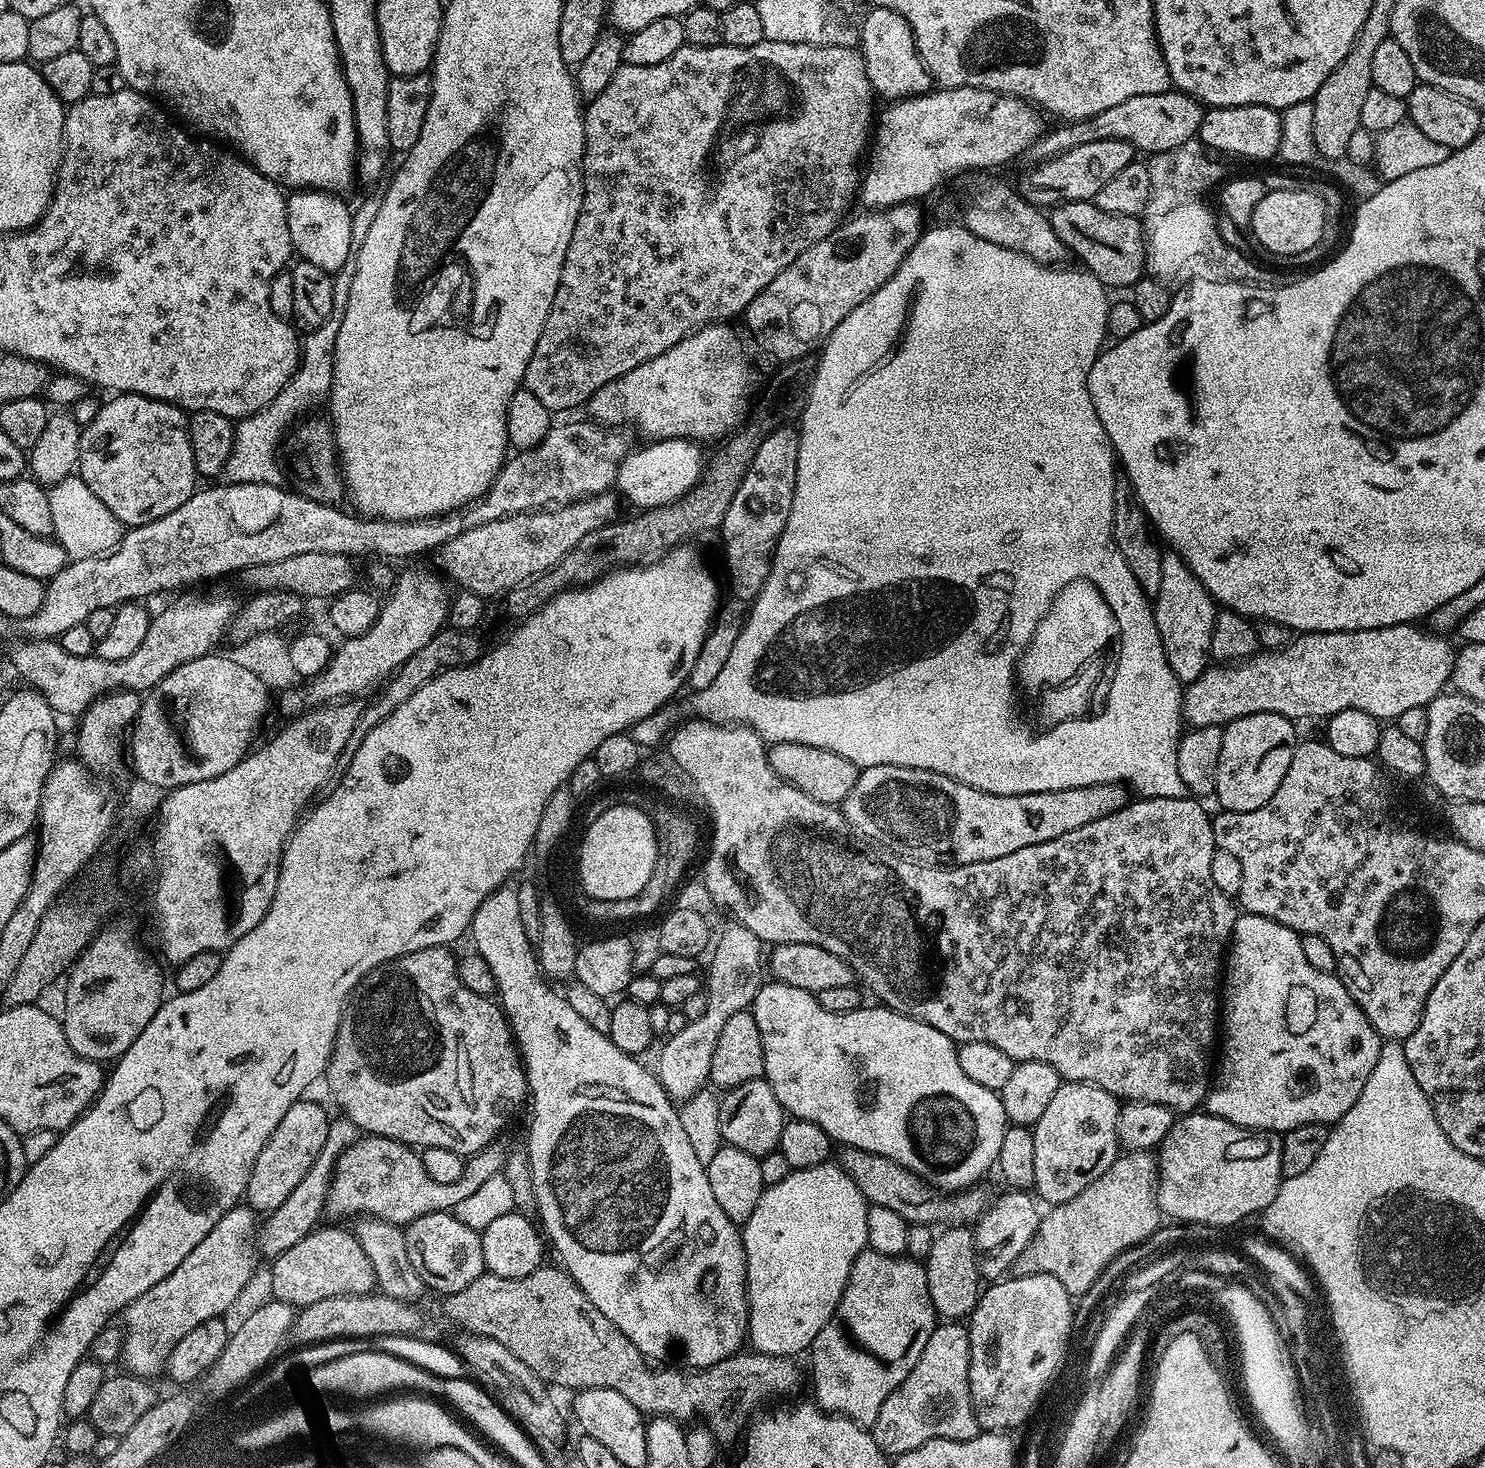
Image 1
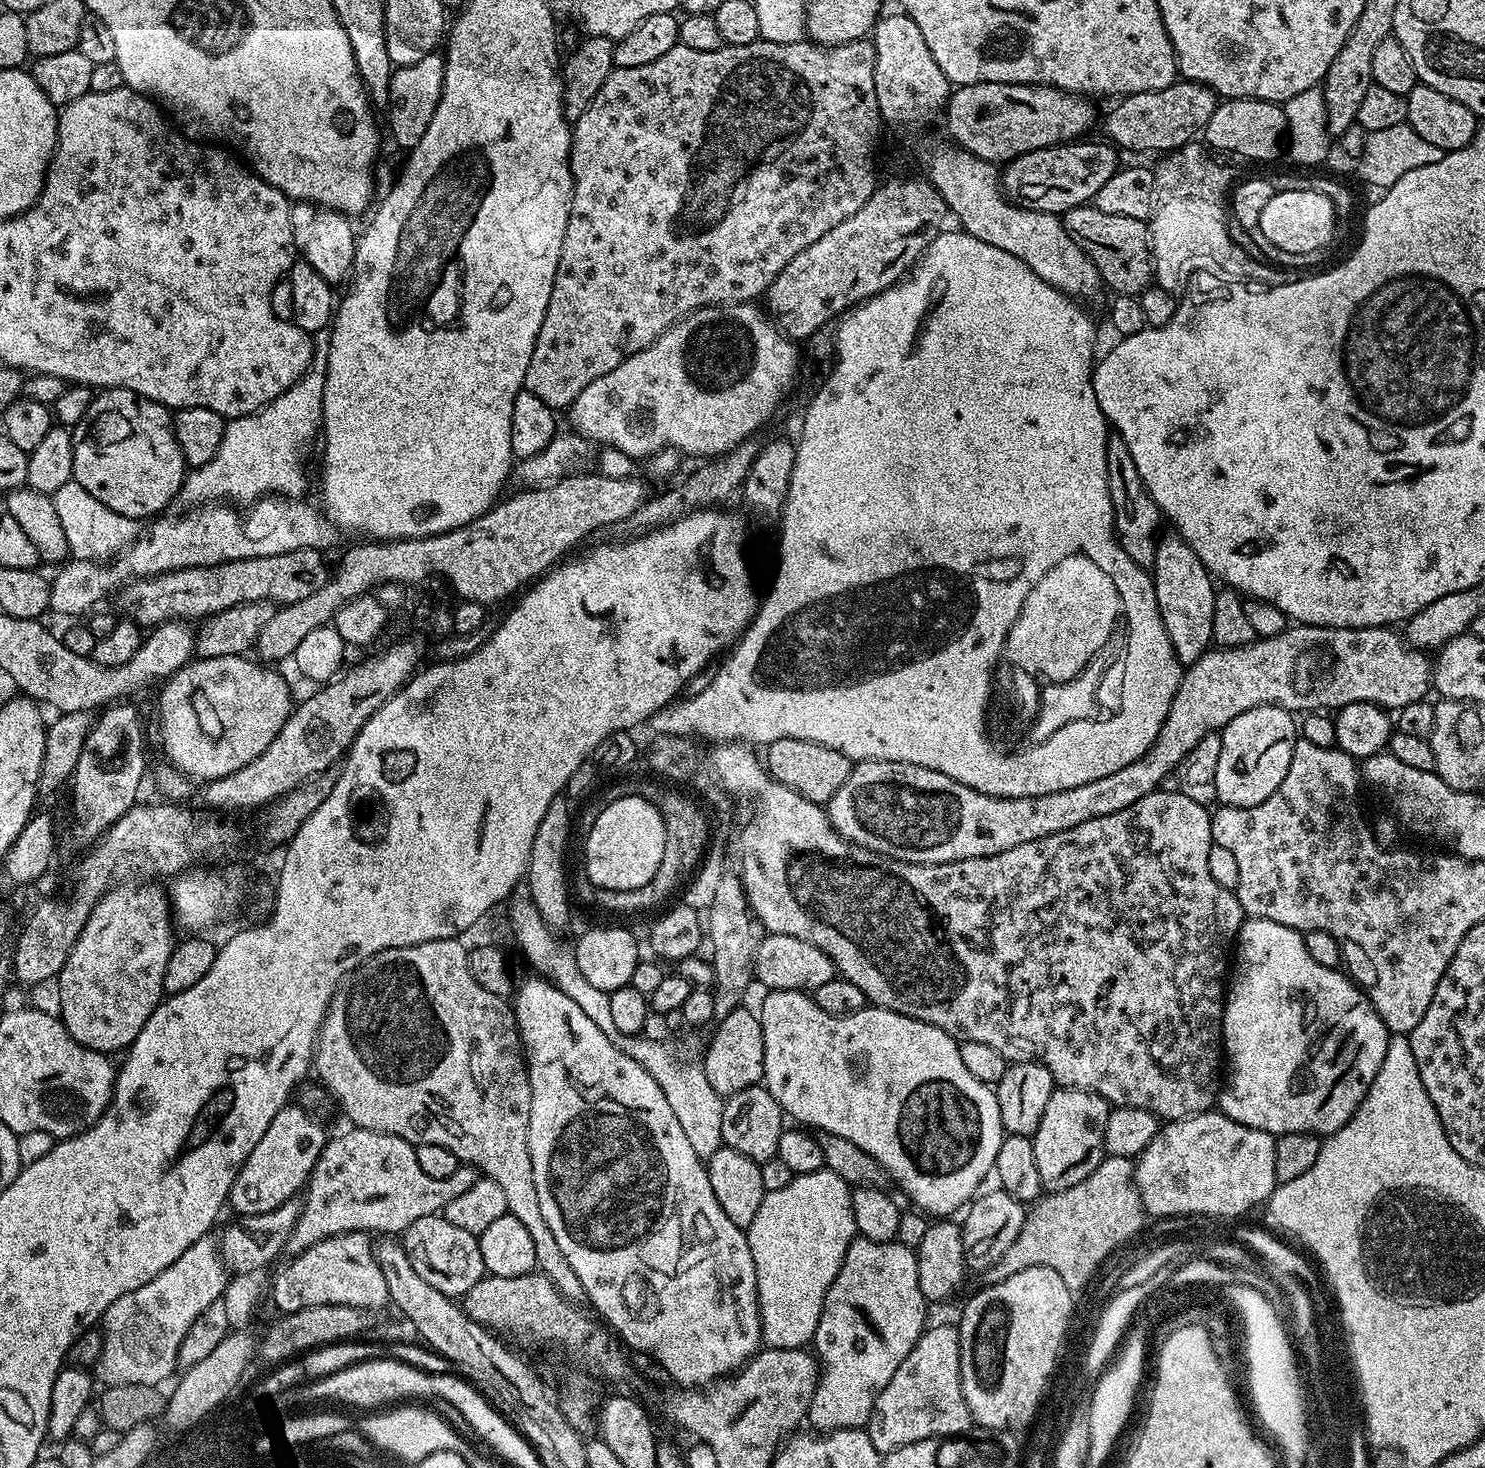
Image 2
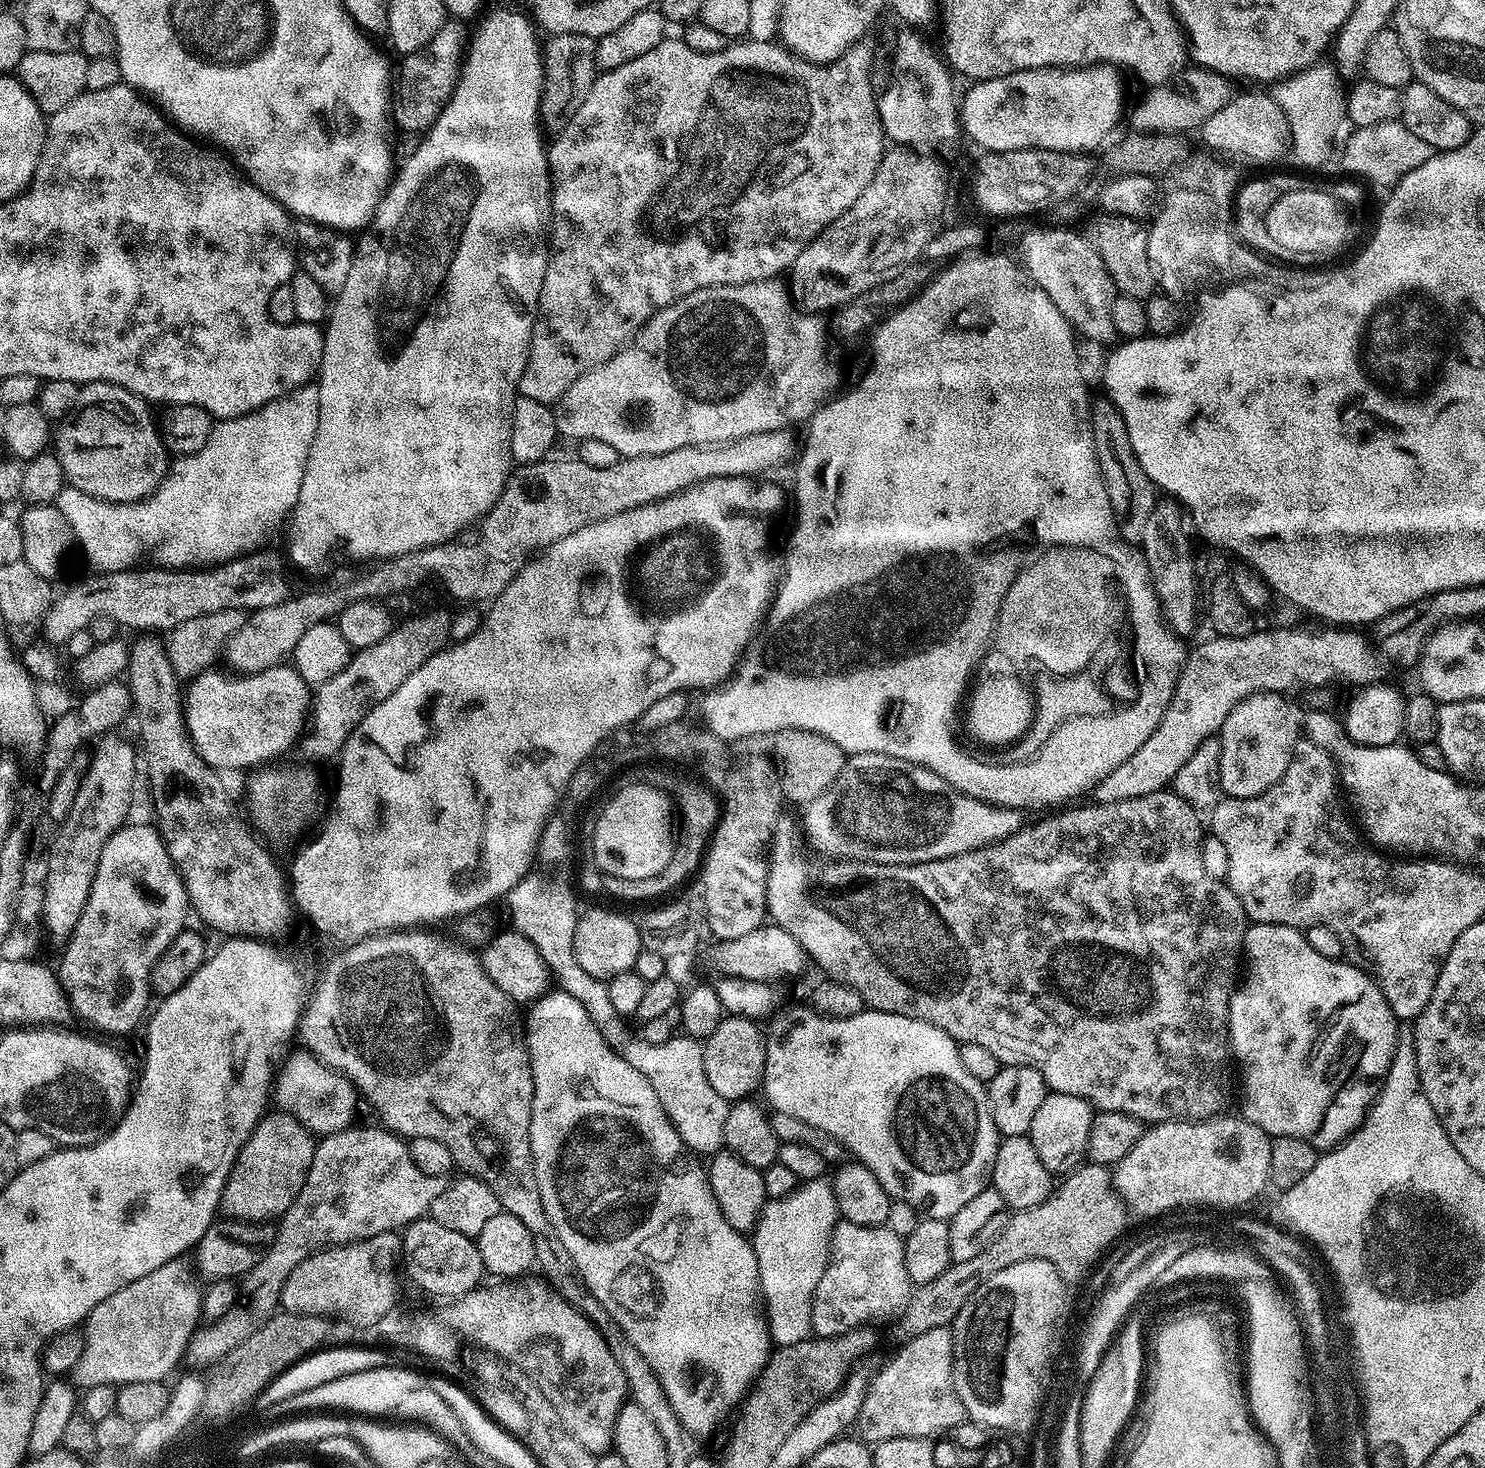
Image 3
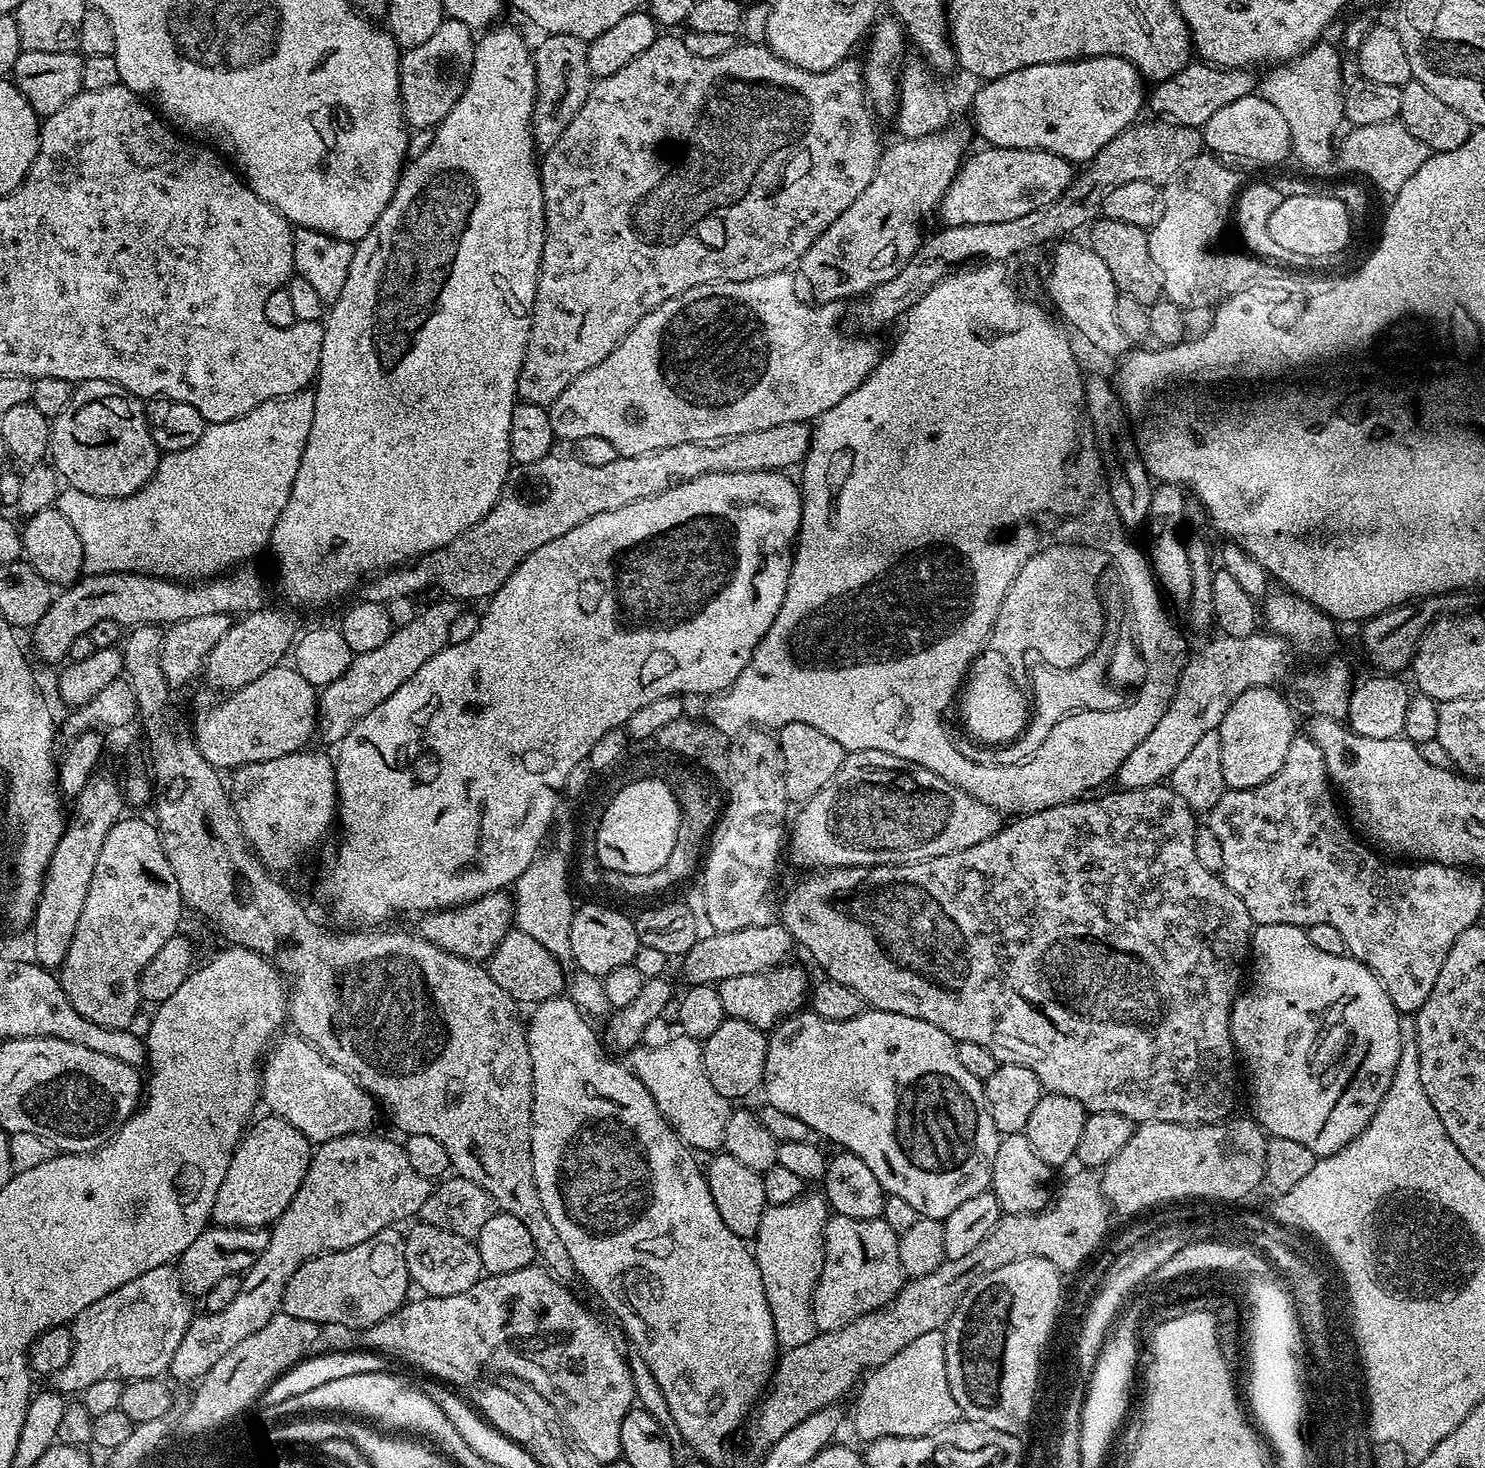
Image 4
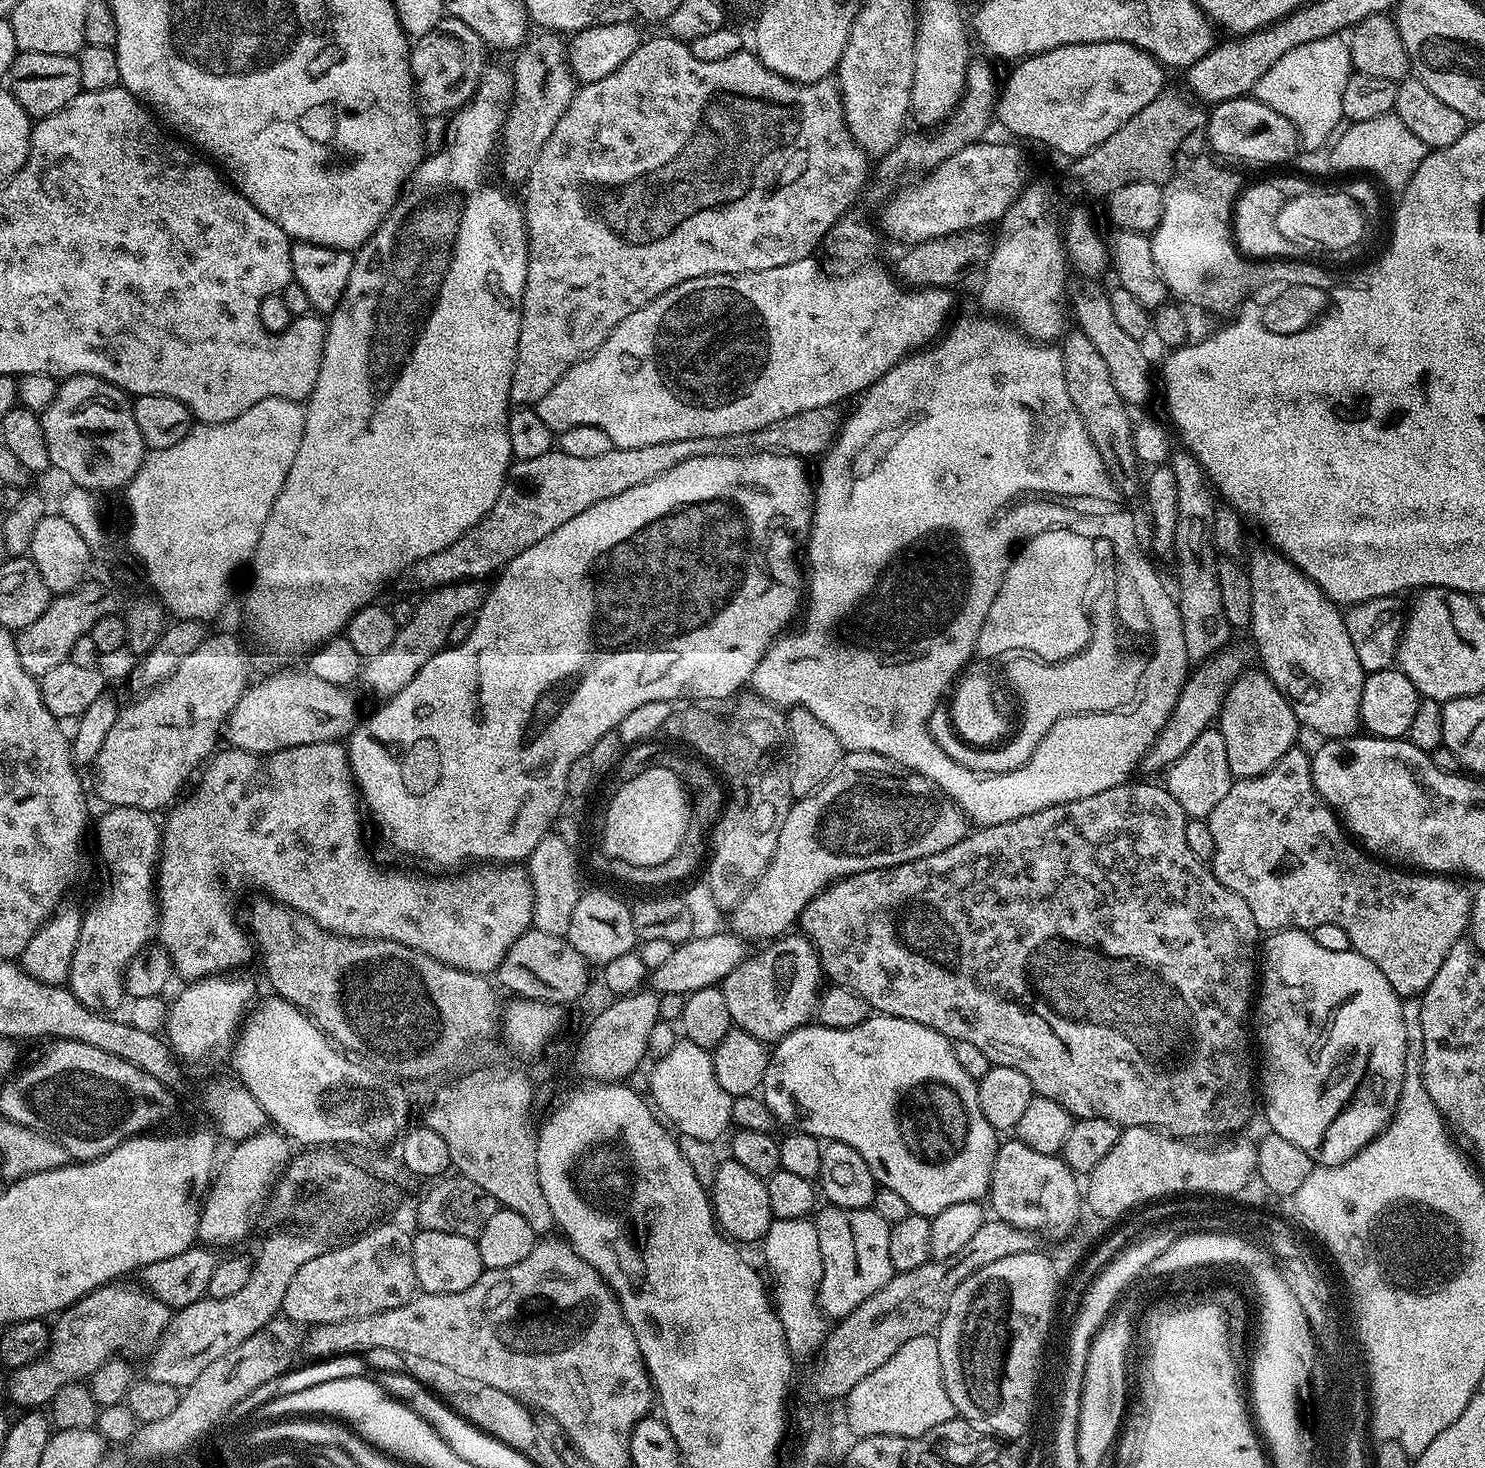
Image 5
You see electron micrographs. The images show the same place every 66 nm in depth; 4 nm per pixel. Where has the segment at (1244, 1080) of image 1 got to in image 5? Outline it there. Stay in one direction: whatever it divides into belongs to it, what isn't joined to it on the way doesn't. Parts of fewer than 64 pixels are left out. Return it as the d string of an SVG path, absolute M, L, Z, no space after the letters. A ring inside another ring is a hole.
M1283 928L1263 937L1258 991L1250 1012L1254 1044L1260 1047L1258 1092L1264 1095L1267 1127L1286 1142L1302 1146L1313 1165L1345 1164L1391 1120L1404 1085L1404 1007L1401 996L1386 982L1386 974L1362 954L1325 950L1314 942L1311 931L1302 928Z

